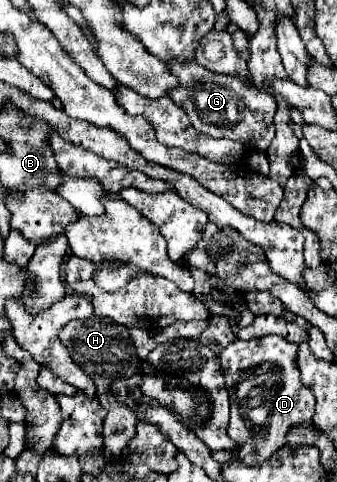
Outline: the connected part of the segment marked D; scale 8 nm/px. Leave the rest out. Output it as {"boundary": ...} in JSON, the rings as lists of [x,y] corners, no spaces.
{"boundary":[[[280,336],[234,340],[220,352],[220,364],[226,374],[232,410],[226,432],[238,448],[218,452],[212,450],[214,460],[224,464],[232,456],[238,456],[238,460],[248,466],[262,464],[286,444],[286,434],[290,428],[312,422],[316,400],[312,390],[300,380],[296,352],[296,344],[288,344],[288,340]]]}

